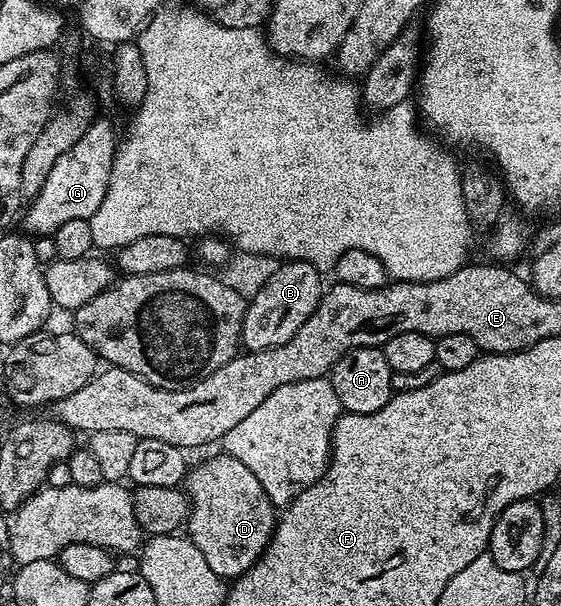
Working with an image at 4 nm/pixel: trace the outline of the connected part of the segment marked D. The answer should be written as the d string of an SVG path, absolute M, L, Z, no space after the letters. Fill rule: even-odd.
M225 453L217 454L204 460L199 467L191 466L185 476L184 490L188 496L188 514L184 531L196 548L204 553L212 572L223 581L233 581L260 558L263 549L268 545L276 522L276 507L271 503L268 493L264 493L264 485L256 481L256 476L241 461L236 461L236 457Z

